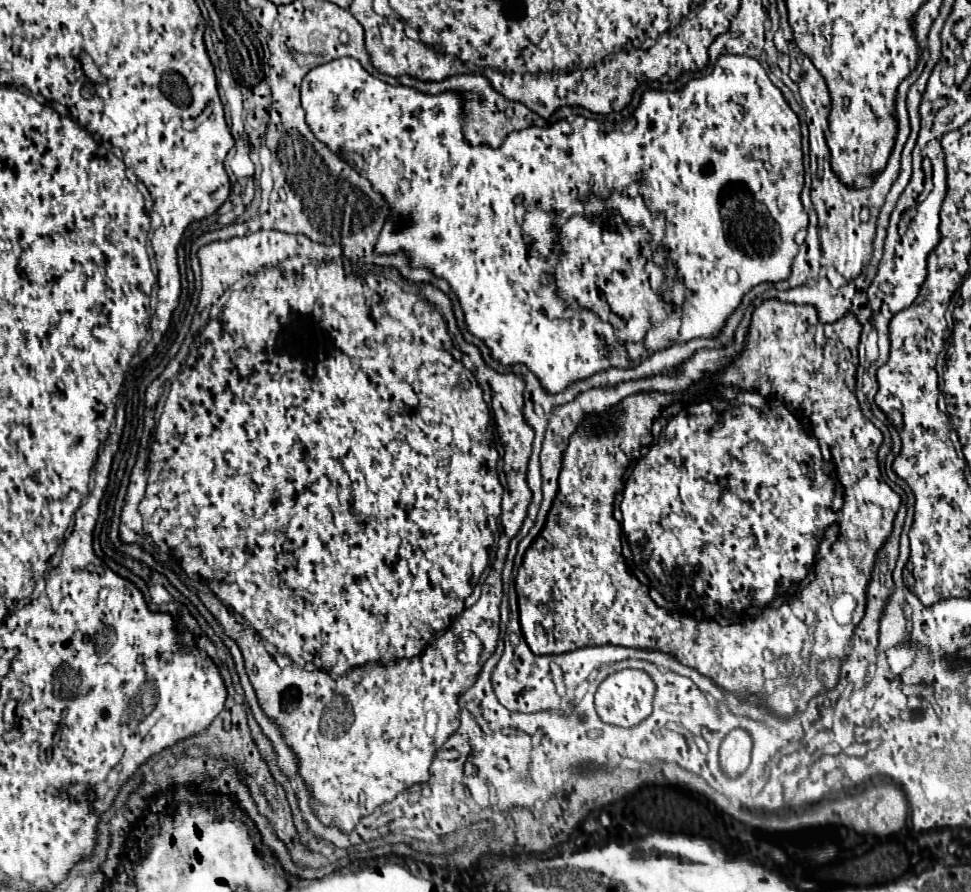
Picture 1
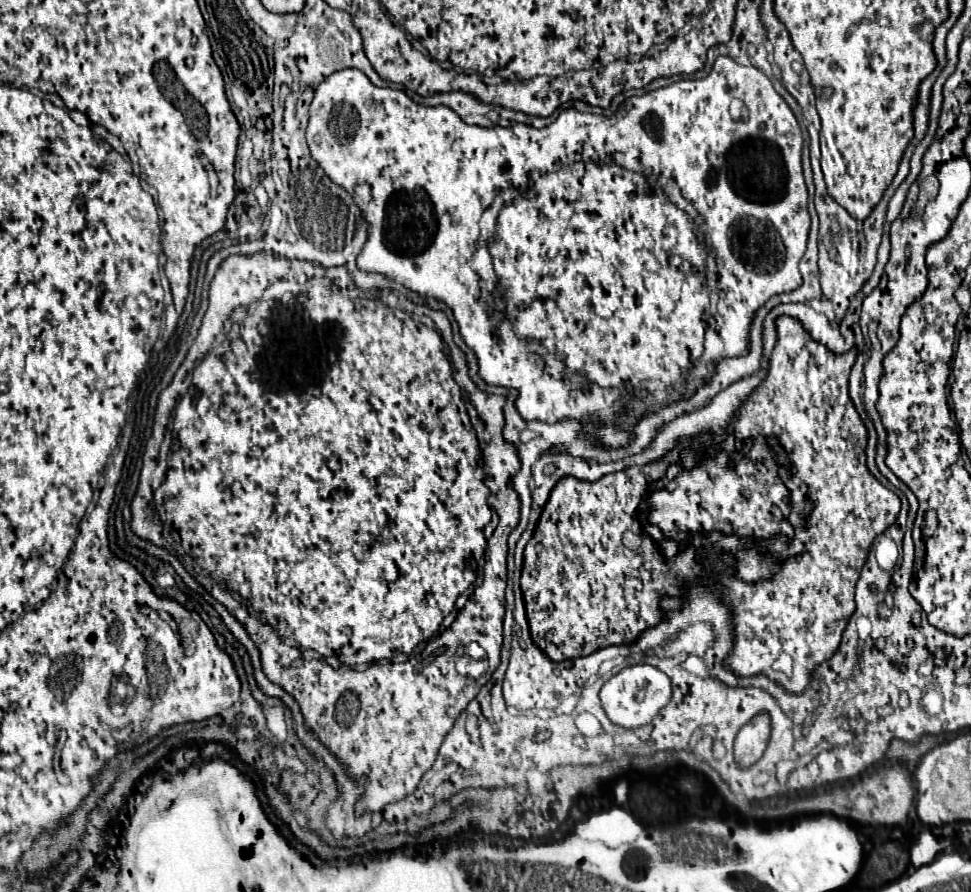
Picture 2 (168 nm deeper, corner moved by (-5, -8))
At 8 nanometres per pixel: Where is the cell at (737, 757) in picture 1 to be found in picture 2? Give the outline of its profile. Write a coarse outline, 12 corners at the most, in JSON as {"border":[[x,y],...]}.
{"border":[[761,712],[739,730],[735,760],[755,764],[767,748],[771,718]]}

